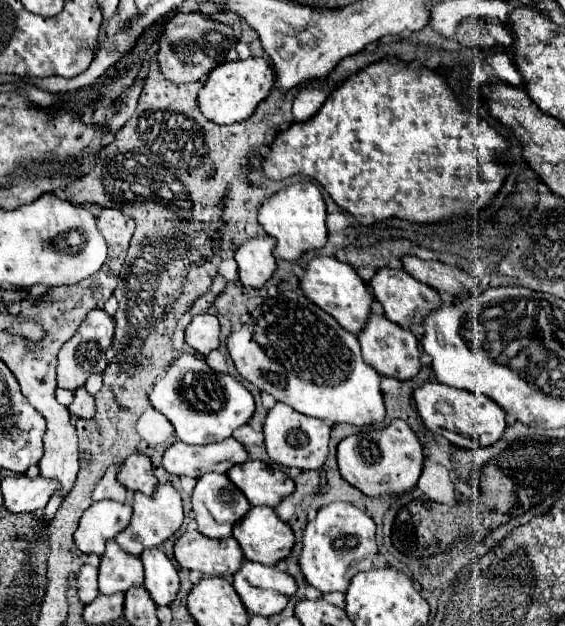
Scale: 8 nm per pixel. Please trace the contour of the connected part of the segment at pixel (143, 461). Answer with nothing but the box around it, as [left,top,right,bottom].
[117,452,157,494]

